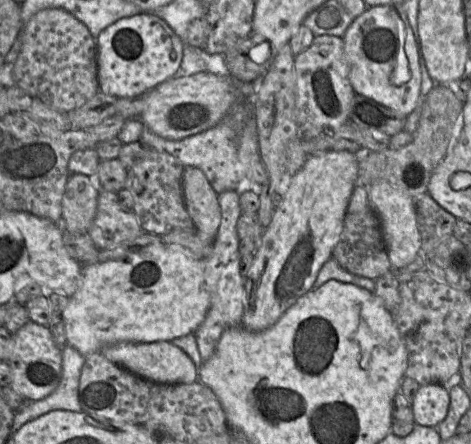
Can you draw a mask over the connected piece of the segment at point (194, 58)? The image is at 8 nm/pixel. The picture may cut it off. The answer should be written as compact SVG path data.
M184 45L182 63L176 76L188 76L199 72L211 72L219 76L230 76L224 55L211 55L198 47Z

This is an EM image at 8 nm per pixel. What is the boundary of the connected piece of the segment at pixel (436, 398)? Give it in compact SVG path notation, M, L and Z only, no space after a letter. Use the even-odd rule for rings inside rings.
M441 384L421 385L411 402L414 423L437 428L447 416L449 404L446 387Z

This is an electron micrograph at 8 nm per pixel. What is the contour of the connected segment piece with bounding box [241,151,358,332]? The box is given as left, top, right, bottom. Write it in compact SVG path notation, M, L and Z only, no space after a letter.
M348 151L317 152L309 155L304 166L292 176L283 202L256 246L255 259L244 278L244 310L241 326L260 332L273 326L313 285L322 266L331 259L343 229L351 195L358 178L358 159Z

